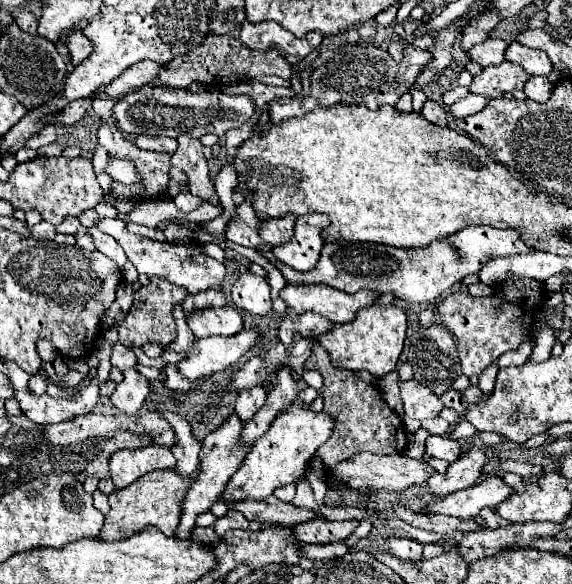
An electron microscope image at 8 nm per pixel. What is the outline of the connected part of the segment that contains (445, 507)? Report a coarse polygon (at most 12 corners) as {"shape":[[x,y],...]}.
{"shape":[[487,478],[423,508],[463,520],[495,508],[513,488]]}

